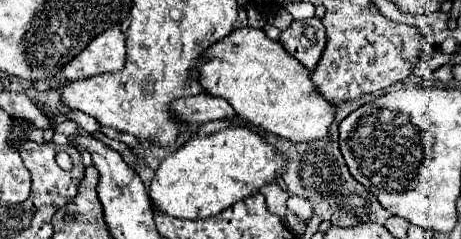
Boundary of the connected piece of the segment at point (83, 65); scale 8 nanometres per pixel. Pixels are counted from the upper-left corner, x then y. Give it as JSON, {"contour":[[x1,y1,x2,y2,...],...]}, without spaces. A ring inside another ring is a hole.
{"contour":[[120,27,106,29,100,37,90,41,90,45,76,55,64,69,64,77,68,81,94,77,108,71,120,71,126,59,126,45]]}

